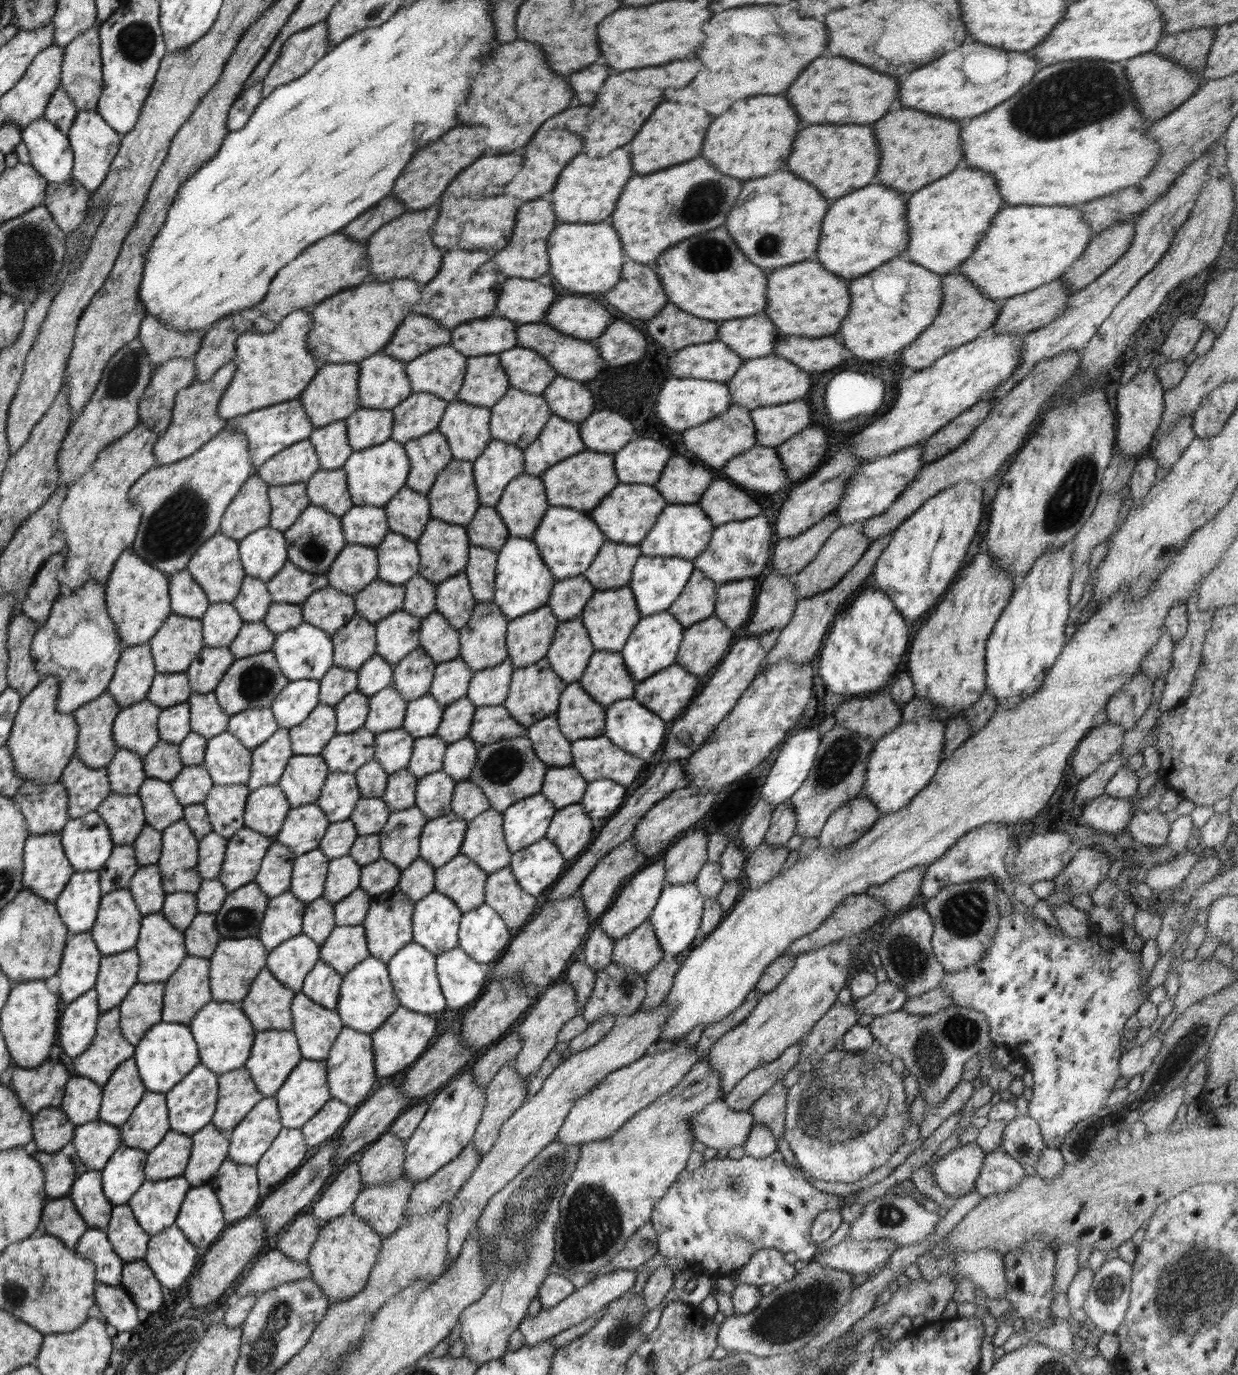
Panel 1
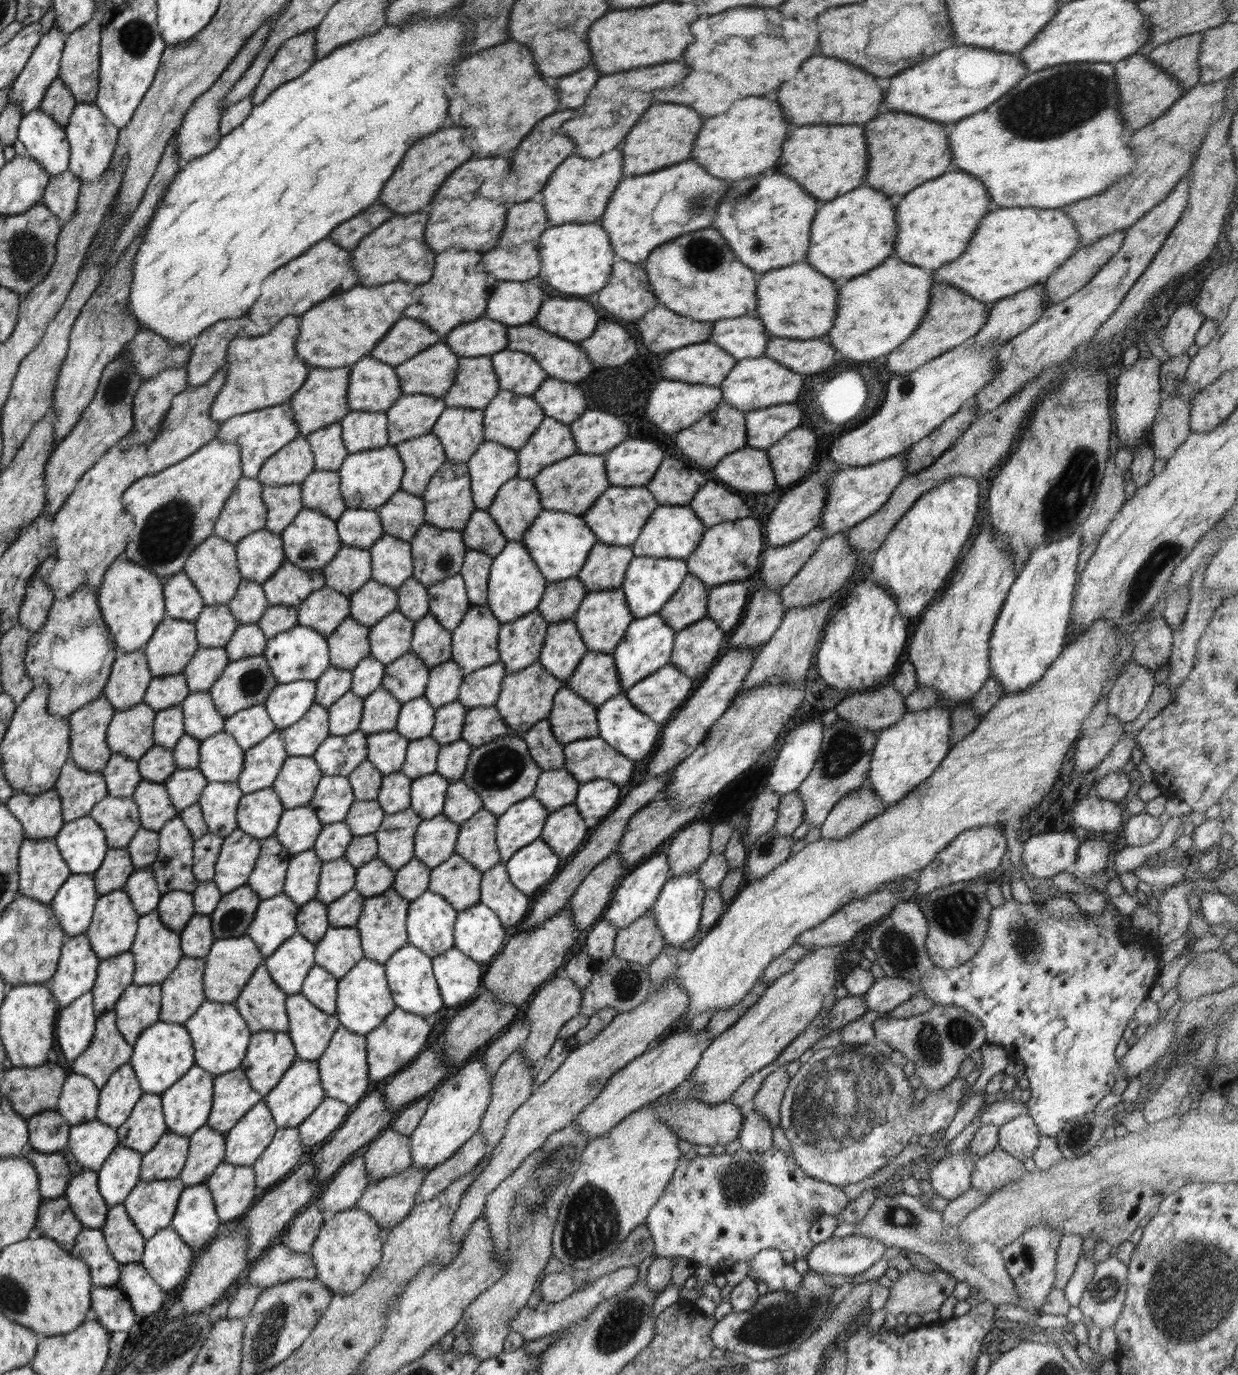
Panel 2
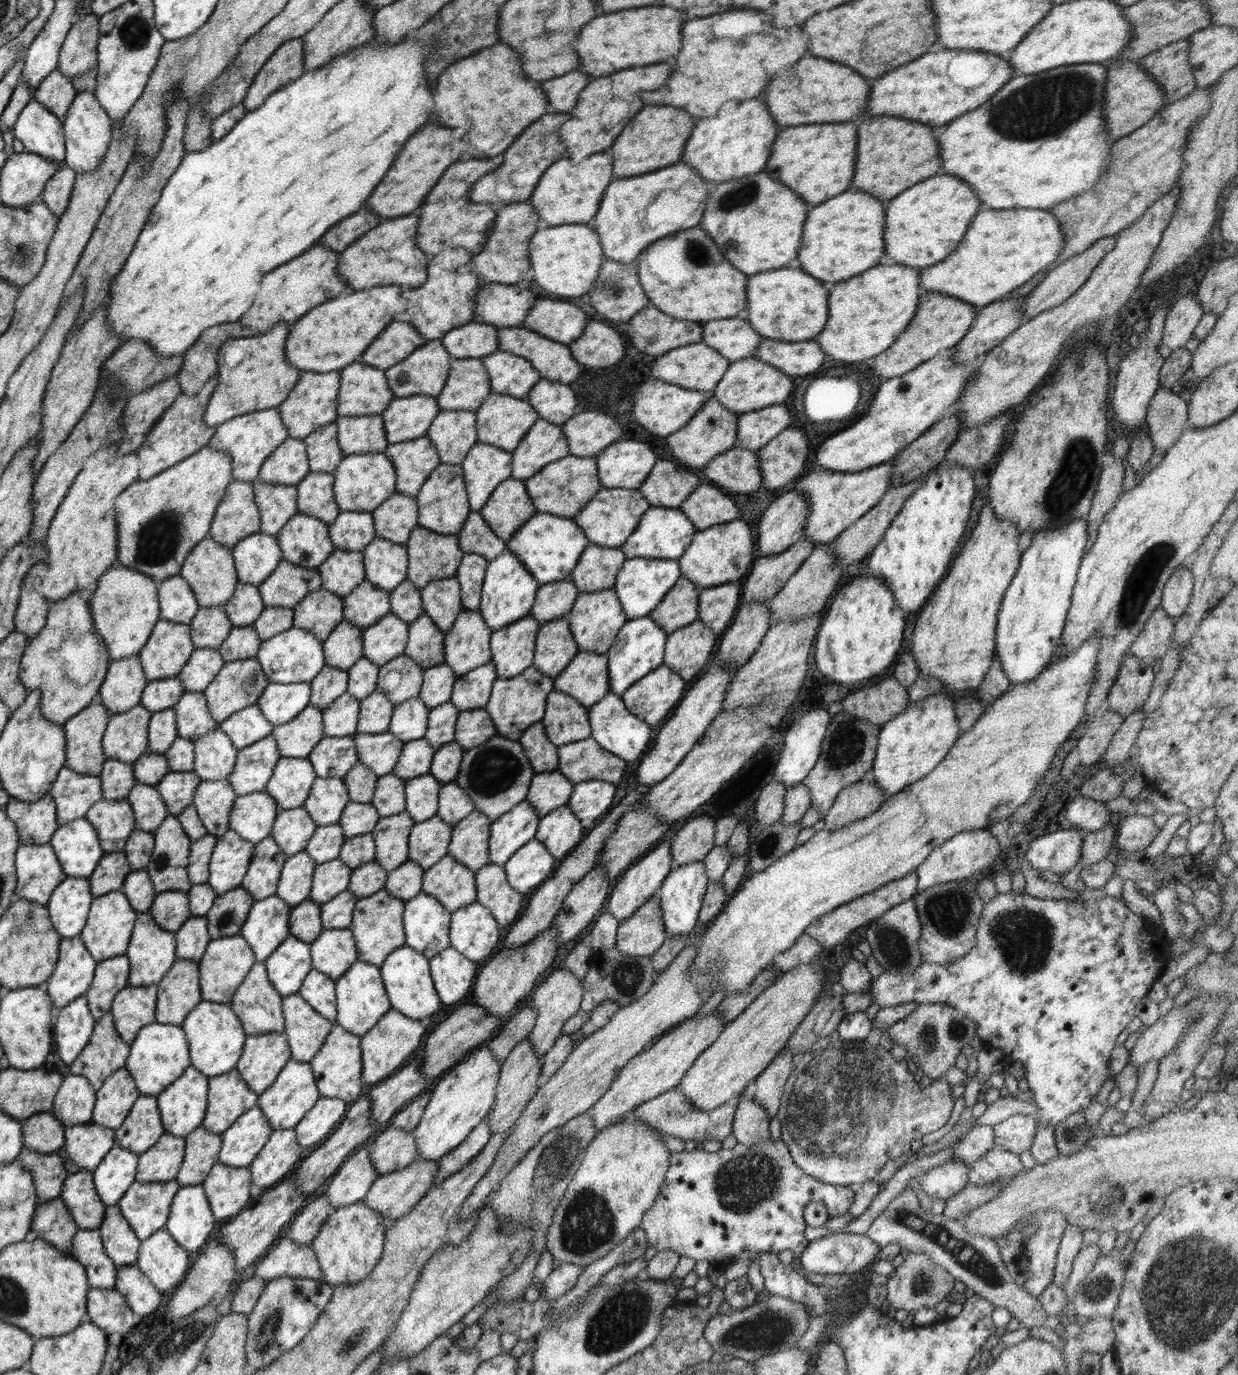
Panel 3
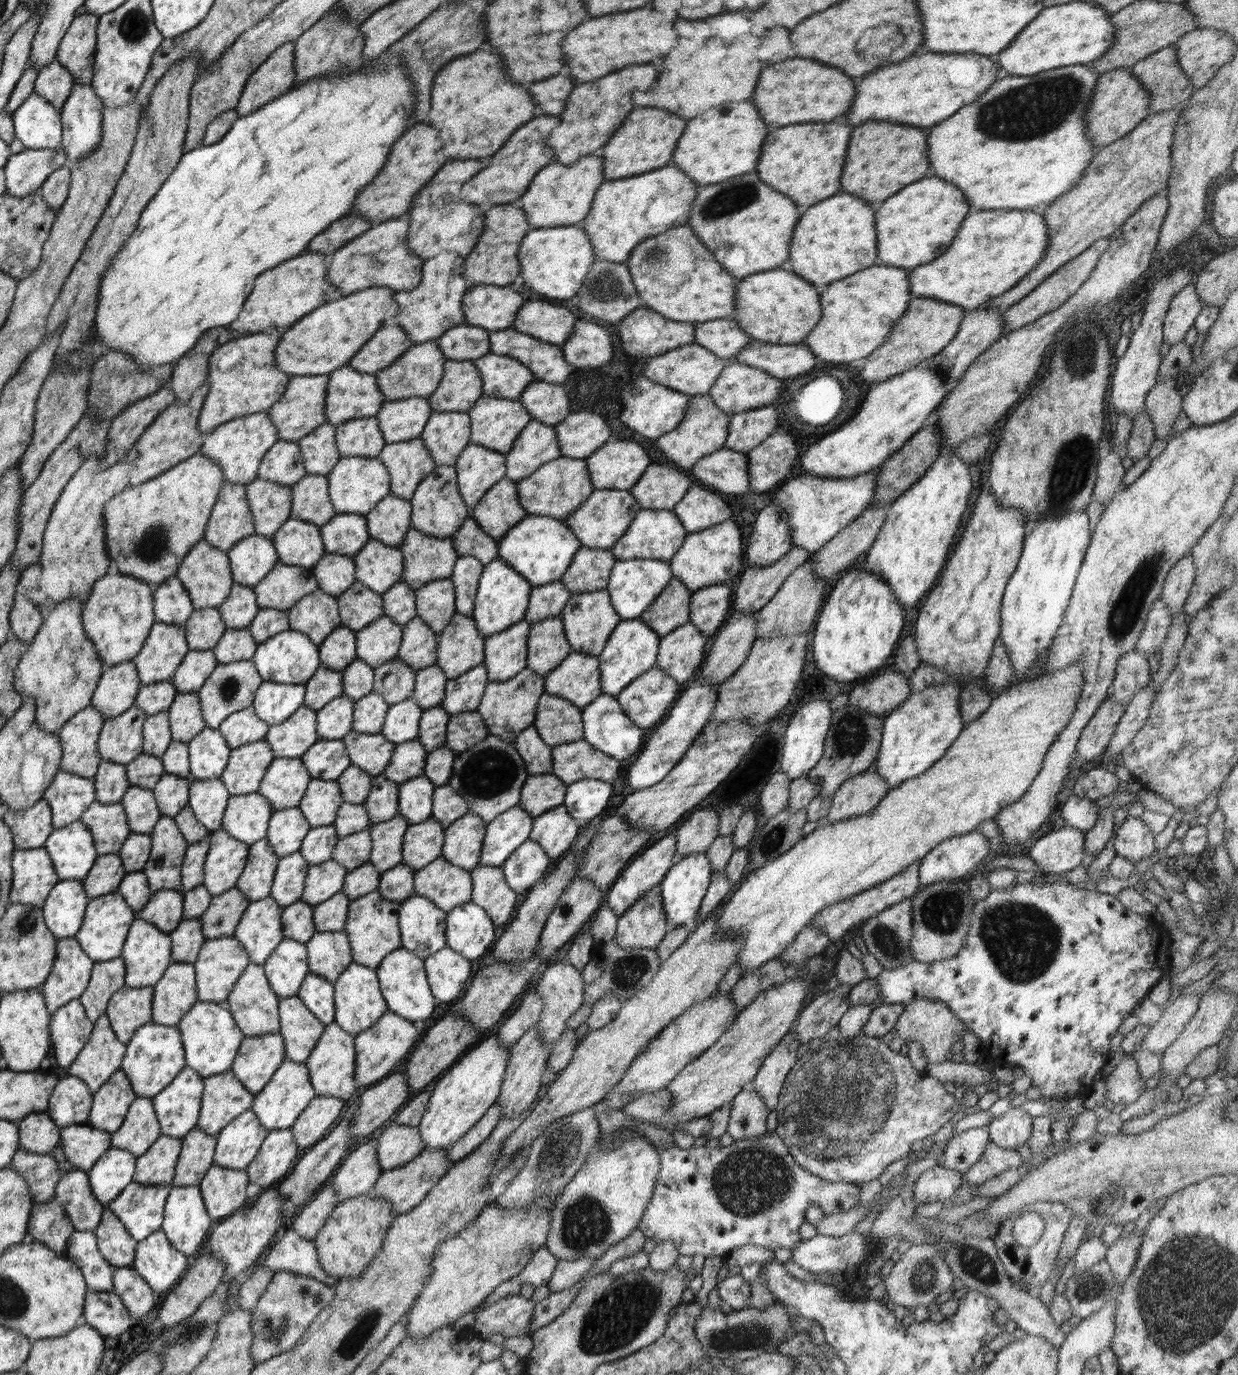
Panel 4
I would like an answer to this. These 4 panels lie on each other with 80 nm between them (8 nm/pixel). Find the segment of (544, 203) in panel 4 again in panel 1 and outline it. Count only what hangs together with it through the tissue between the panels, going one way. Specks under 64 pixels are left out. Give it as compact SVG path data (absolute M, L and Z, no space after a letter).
M616 148L605 157L590 157L578 154L564 166L556 184L547 194L557 222L560 223L599 223L607 221L616 208L616 201L630 176L634 175L631 152Z

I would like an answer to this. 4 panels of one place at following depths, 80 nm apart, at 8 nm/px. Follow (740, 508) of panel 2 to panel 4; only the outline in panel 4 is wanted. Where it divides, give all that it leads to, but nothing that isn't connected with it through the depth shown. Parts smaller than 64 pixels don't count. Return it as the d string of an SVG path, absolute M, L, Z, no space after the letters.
M697 483L674 506L673 512L688 533L721 524L733 516L730 506L718 492Z

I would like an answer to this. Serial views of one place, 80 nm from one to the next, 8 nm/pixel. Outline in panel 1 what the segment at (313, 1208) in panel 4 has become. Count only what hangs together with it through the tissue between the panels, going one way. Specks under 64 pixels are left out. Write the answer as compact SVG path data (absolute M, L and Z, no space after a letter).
M309 1210L296 1217L288 1232L275 1239L272 1246L286 1254L289 1259L299 1263L307 1262L312 1245L318 1239L320 1225L319 1220Z

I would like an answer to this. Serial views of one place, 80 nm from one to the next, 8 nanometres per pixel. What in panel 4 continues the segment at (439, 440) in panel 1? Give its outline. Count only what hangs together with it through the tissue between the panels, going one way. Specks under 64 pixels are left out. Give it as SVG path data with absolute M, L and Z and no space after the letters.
M420 437L386 444L377 457L390 474L390 494L406 501L413 498L418 484L437 466Z

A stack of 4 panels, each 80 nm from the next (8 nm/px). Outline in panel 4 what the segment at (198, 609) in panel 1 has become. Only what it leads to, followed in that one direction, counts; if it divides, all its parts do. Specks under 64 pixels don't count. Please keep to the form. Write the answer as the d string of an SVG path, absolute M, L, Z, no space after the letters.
M176 576L155 586L153 599L154 619L158 623L184 626L195 610L188 591Z

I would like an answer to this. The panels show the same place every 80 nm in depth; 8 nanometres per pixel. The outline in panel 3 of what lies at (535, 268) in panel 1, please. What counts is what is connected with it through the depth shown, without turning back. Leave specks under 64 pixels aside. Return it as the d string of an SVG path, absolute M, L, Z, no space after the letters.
M527 201L498 206L488 240L485 240L482 250L472 257L476 273L482 277L483 282L521 284L522 278L532 272L528 245L532 235L540 227L541 222L535 208Z

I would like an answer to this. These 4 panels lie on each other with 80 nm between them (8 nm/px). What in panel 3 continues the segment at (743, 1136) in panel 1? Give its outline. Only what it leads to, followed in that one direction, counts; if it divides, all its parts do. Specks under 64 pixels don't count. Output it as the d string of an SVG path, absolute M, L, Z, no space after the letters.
M676 1088L640 1104L640 1107L634 1108L632 1112L636 1117L648 1124L653 1128L657 1128L659 1132L668 1134L685 1140L694 1140L696 1143L702 1144L705 1140L724 1140L726 1136L732 1134L733 1118L736 1112L735 1101L720 1105L718 1109L708 1111L698 1111L692 1107L690 1100L684 1097Z

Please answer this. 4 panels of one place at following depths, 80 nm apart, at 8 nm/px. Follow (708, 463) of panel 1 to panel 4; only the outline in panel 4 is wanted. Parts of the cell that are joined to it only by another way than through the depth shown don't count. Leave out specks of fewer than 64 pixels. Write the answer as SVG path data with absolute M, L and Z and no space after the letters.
M708 394L691 395L681 421L676 425L676 428L659 436L656 440L656 446L678 469L688 472L697 460L724 448L728 436L729 416L729 413L720 410L715 405L712 397Z

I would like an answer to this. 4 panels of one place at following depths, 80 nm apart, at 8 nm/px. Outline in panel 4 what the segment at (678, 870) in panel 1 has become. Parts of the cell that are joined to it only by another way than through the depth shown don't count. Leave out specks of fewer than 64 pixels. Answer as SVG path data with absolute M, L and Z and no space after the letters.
M712 807L694 812L674 833L678 858L706 852L719 835L719 816Z

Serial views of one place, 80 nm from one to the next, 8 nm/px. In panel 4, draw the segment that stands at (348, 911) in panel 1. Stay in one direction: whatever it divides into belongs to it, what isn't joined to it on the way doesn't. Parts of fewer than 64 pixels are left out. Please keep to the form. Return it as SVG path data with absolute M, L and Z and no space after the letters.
M340 890L324 902L313 906L314 926L318 932L344 930L350 899Z

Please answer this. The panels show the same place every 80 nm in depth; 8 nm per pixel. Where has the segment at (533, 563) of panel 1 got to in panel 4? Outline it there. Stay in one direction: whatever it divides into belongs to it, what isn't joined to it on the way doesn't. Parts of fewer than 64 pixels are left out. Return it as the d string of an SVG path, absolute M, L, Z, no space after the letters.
M496 558L483 567L471 616L476 621L480 634L487 637L524 620L533 586L502 559Z

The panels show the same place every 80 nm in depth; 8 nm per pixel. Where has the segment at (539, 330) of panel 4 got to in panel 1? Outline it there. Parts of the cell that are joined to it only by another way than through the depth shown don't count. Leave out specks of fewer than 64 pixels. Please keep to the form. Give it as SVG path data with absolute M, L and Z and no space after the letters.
M581 294L556 298L542 320L543 324L580 340L598 338L612 322L610 312L593 295Z

